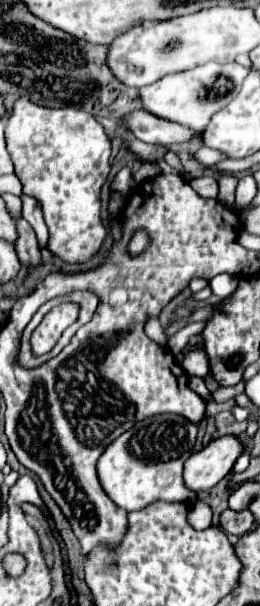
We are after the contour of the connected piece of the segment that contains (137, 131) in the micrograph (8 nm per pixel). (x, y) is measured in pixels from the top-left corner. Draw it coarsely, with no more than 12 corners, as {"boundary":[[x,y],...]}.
{"boundary":[[148,111],[128,115],[128,129],[146,143],[172,145],[200,135]]}

